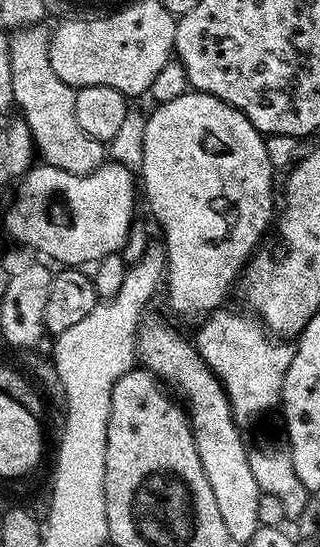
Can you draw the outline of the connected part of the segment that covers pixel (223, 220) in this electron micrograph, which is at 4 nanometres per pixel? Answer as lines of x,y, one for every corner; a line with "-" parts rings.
188,89
181,97
173,97
173,101
165,101
154,108
156,111
147,119
143,127
143,179
141,175
141,191
147,194
147,203
163,230
163,239
167,250
167,270
165,272
165,291
167,287
167,303
175,315
183,319
206,317
222,308
231,291
231,286
240,282
243,268
251,262
253,256
260,250
259,242
267,231
267,226
272,226
273,216
277,211
277,187
271,184
271,158
267,152
267,141
255,126
237,109
230,107
225,101
213,97
209,93
201,93

